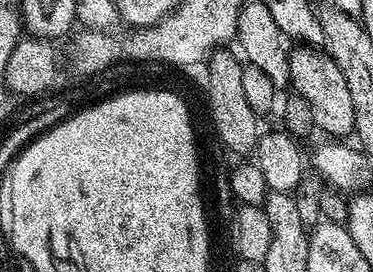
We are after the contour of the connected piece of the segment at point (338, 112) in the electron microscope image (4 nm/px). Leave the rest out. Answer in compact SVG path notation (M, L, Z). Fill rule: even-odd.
M297 45L294 48L289 51L289 82L292 90L301 95L307 105L311 105L311 113L315 113L316 130L326 131L329 137L352 136L355 105L351 105L351 89L347 89L347 81L339 65L335 65L333 58L316 46Z

